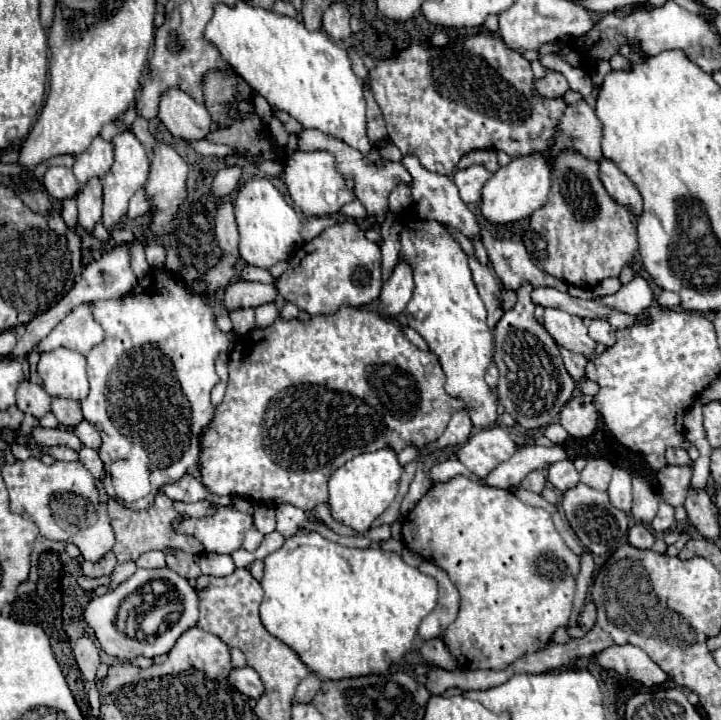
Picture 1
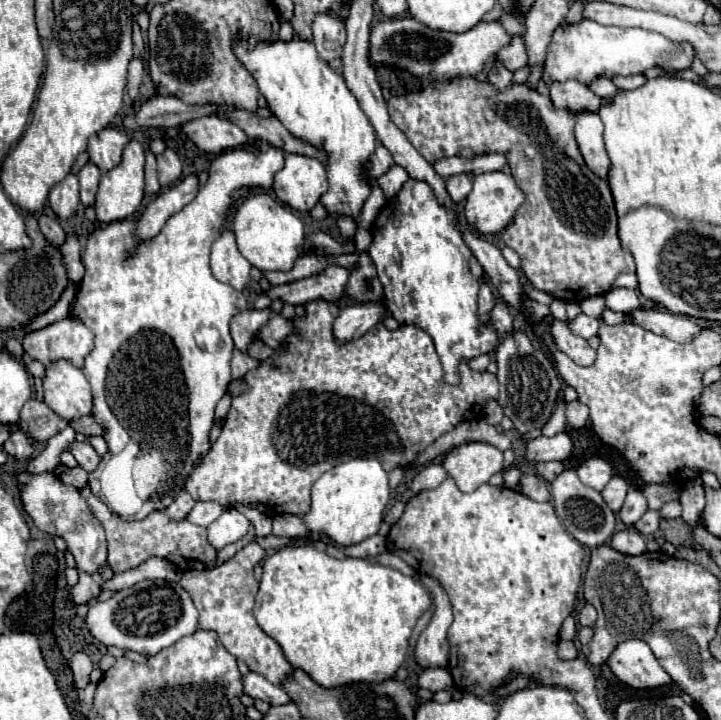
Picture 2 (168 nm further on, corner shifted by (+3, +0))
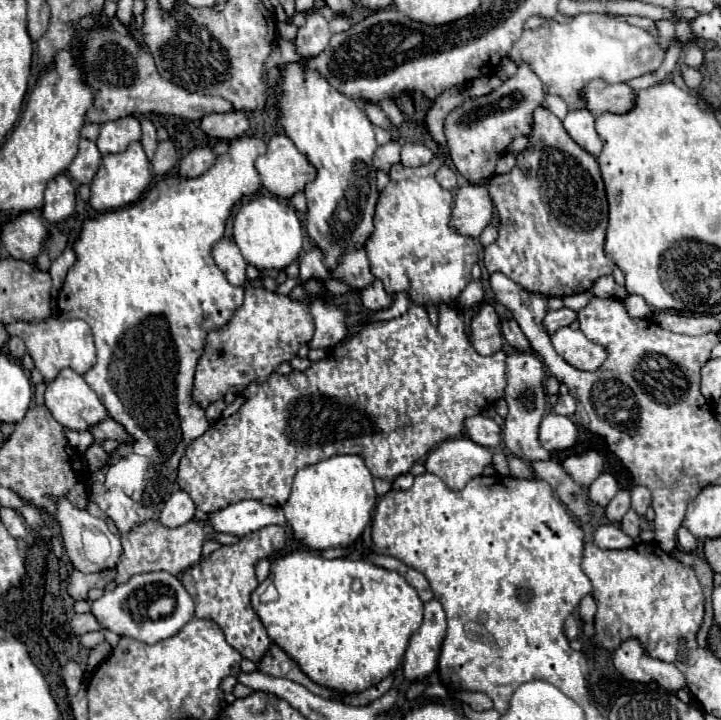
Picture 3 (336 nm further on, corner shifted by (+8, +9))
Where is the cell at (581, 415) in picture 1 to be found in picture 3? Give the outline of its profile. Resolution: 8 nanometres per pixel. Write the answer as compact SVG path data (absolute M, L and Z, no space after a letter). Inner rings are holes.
M565 394L565 396L559 396L557 404L553 406L555 414L563 414L563 416L571 416L575 412L575 406L577 406L577 400L571 396L571 394Z

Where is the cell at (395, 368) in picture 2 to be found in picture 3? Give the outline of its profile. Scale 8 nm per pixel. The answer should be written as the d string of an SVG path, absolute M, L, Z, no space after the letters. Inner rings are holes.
M411 304L411 308L405 314L401 314L399 318L393 318L393 320L387 320L387 322L367 324L355 338L337 344L327 358L323 358L319 362L313 362L313 366L309 370L305 370L305 372L293 370L287 376L273 372L269 376L269 380L265 380L261 384L253 382L243 392L247 402L241 406L239 412L235 412L233 416L229 416L225 420L215 422L201 438L195 438L187 446L187 450L185 450L183 458L181 458L181 464L179 464L177 484L179 484L181 490L185 490L193 498L193 502L195 502L195 506L199 510L211 514L211 512L223 510L229 504L235 504L239 500L249 500L249 498L259 500L263 504L271 504L271 506L283 506L287 502L289 494L291 494L291 484L293 484L293 478L295 478L297 470L305 468L305 466L311 466L311 464L317 464L317 462L327 460L327 458L337 456L337 454L361 456L361 458L365 458L365 464L369 466L369 472L373 474L373 478L383 478L387 482L393 482L397 476L407 474L411 470L411 466L417 460L421 460L433 446L437 446L439 442L445 442L449 438L459 438L463 434L465 418L479 414L483 408L495 404L499 398L505 396L505 358L507 358L505 350L499 350L499 352L495 352L491 356L481 356L471 348L471 344L467 340L467 334L463 330L463 314L457 308L447 306L447 316L439 316L439 324L431 324L427 308L421 306L421 304Z

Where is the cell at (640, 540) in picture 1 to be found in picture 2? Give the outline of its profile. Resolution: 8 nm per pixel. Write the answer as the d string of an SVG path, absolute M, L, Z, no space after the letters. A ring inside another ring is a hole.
M628 527L620 533L616 533L612 537L610 545L616 551L624 553L624 555L642 555L642 553L646 553L646 539L634 527Z

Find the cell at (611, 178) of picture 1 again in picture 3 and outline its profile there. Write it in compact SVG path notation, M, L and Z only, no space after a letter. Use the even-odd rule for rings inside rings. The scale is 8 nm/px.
M575 110L569 112L563 120L563 128L567 130L567 134L581 146L585 148L589 154L599 156L601 152L601 138L595 130L595 118L589 110Z

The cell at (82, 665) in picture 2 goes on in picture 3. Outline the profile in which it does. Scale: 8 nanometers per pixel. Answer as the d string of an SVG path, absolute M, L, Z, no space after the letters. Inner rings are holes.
M67 662L67 666L63 668L63 682L67 686L67 694L69 696L75 696L79 686L81 686L81 680L83 680L83 670L79 668L77 662Z

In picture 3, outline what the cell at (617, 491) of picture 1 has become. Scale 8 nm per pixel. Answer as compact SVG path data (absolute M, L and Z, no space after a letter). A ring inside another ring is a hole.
M605 472L589 486L589 498L593 504L599 504L605 508L611 502L611 498L617 494L617 490L619 490L617 480Z

